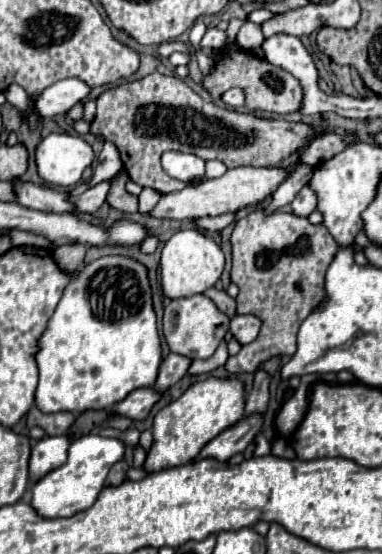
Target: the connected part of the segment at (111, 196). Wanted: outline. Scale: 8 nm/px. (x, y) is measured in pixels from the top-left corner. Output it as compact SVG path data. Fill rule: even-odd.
M119 171L117 177L111 179L111 187L109 187L109 193L107 193L107 203L113 207L113 209L119 209L119 211L125 211L125 213L135 213L137 211L137 197L129 195L125 191L125 184L128 180L128 175L124 171Z

